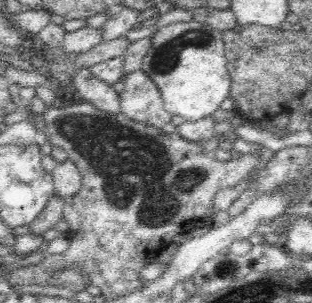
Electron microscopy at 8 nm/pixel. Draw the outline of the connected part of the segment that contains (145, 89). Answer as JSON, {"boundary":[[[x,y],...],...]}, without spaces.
{"boundary":[[[133,71],[123,77],[123,82],[124,90],[120,94],[122,115],[158,131],[171,123],[172,116],[164,109],[161,92],[147,73]]]}

